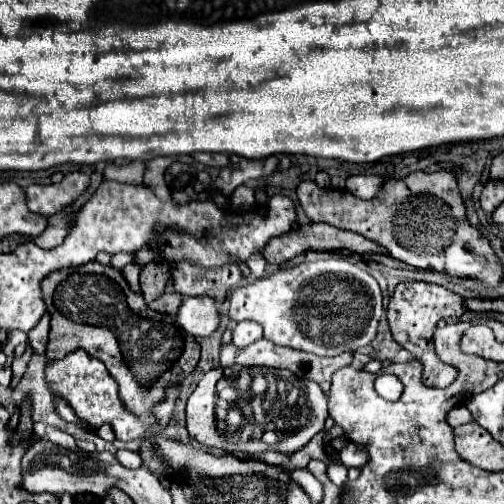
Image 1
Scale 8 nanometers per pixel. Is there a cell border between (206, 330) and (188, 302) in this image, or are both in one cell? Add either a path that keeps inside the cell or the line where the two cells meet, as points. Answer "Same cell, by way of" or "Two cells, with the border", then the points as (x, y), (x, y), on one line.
Same cell, by way of (204, 314)

